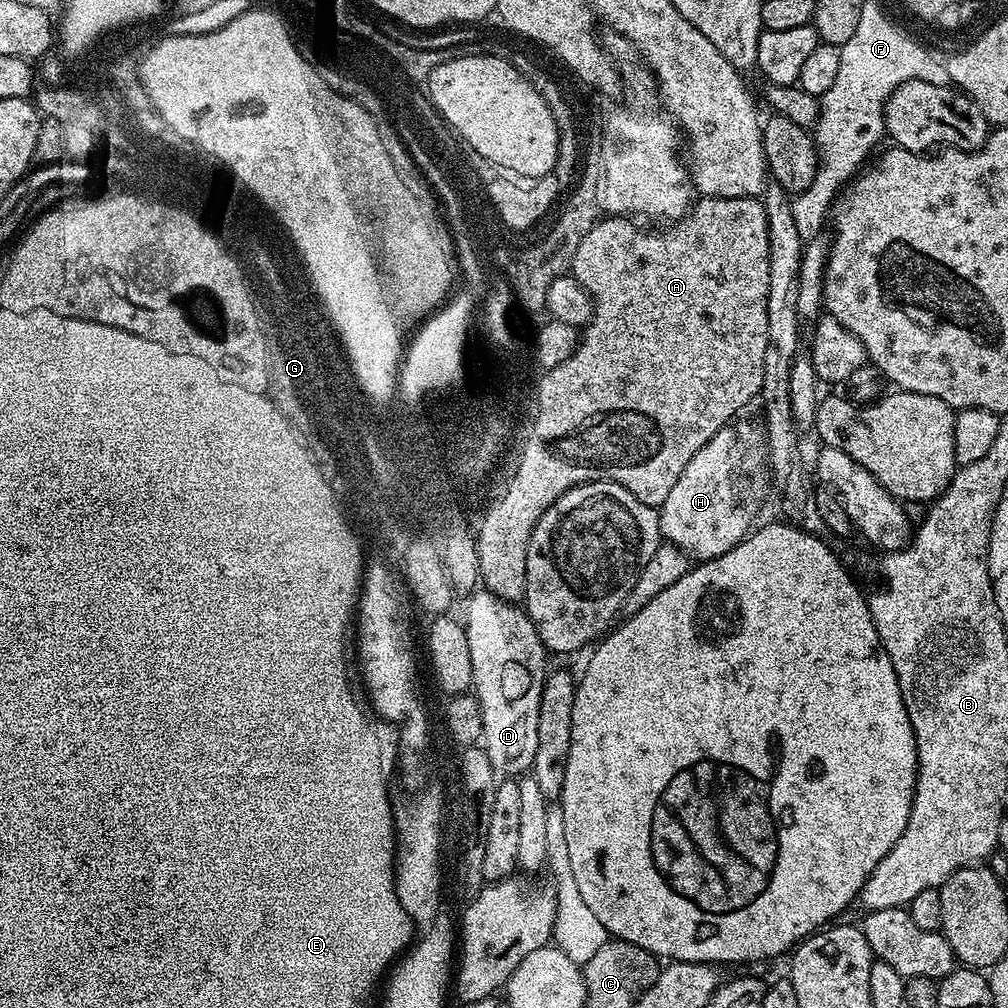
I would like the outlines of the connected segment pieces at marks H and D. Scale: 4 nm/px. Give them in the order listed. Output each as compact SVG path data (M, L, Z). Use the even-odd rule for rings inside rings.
M740 424L737 428L733 426L725 426L722 430L718 430L718 434L714 434L714 438L710 438L710 442L706 442L706 446L702 446L702 450L698 450L698 454L694 454L694 458L690 458L690 462L686 462L686 470L682 470L682 474L678 474L678 482L674 482L670 494L666 494L666 502L662 502L658 509L660 514L660 534L667 543L675 544L681 548L693 561L703 562L705 560L713 560L722 554L726 554L730 550L734 550L734 546L738 546L744 537L753 531L752 519L756 516L756 508L752 505L752 480L748 476L752 476L760 468L760 444L756 441L756 432L748 424ZM736 472L741 472L740 477L736 477Z
M476 590L467 597L468 620L466 638L470 642L470 666L472 667L472 688L480 701L482 726L484 727L482 747L490 758L492 767L509 777L516 778L527 773L538 750L538 706L542 702L542 686L546 675L544 656L546 649L534 630L534 622L523 607L499 600L492 592Z

